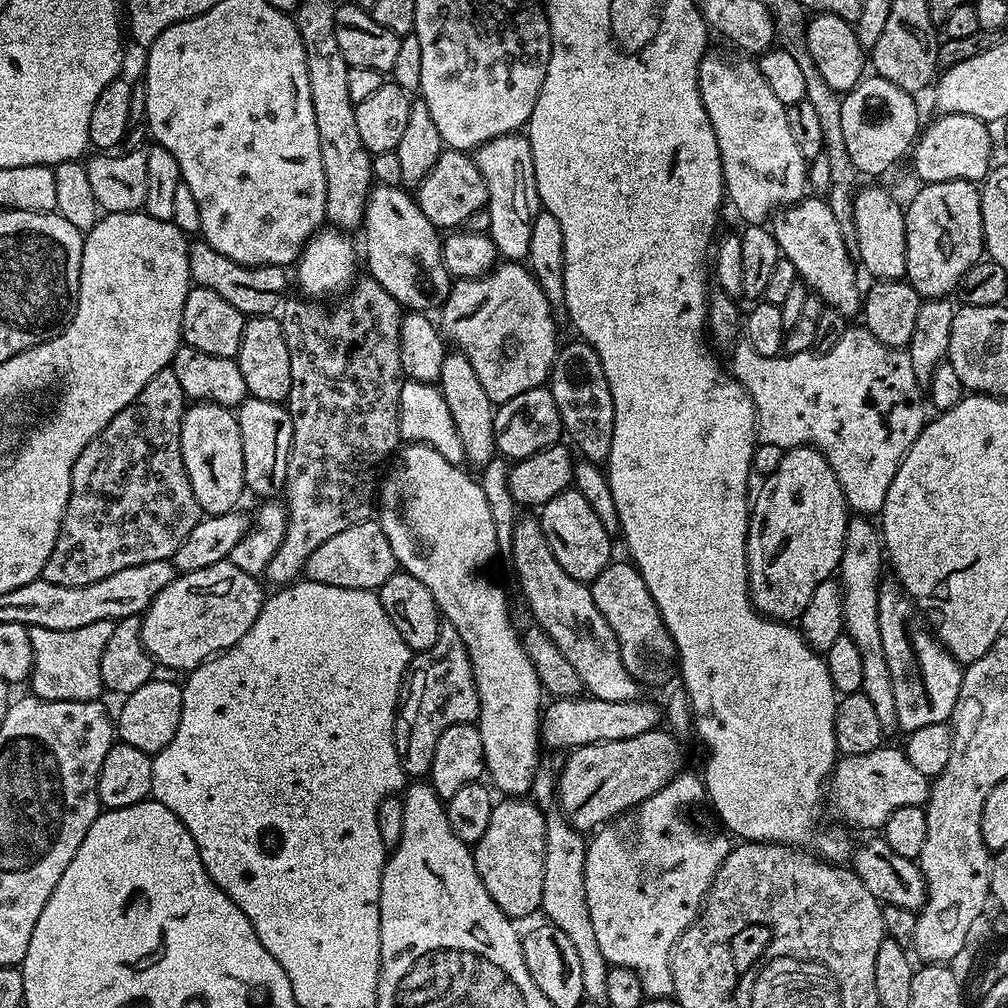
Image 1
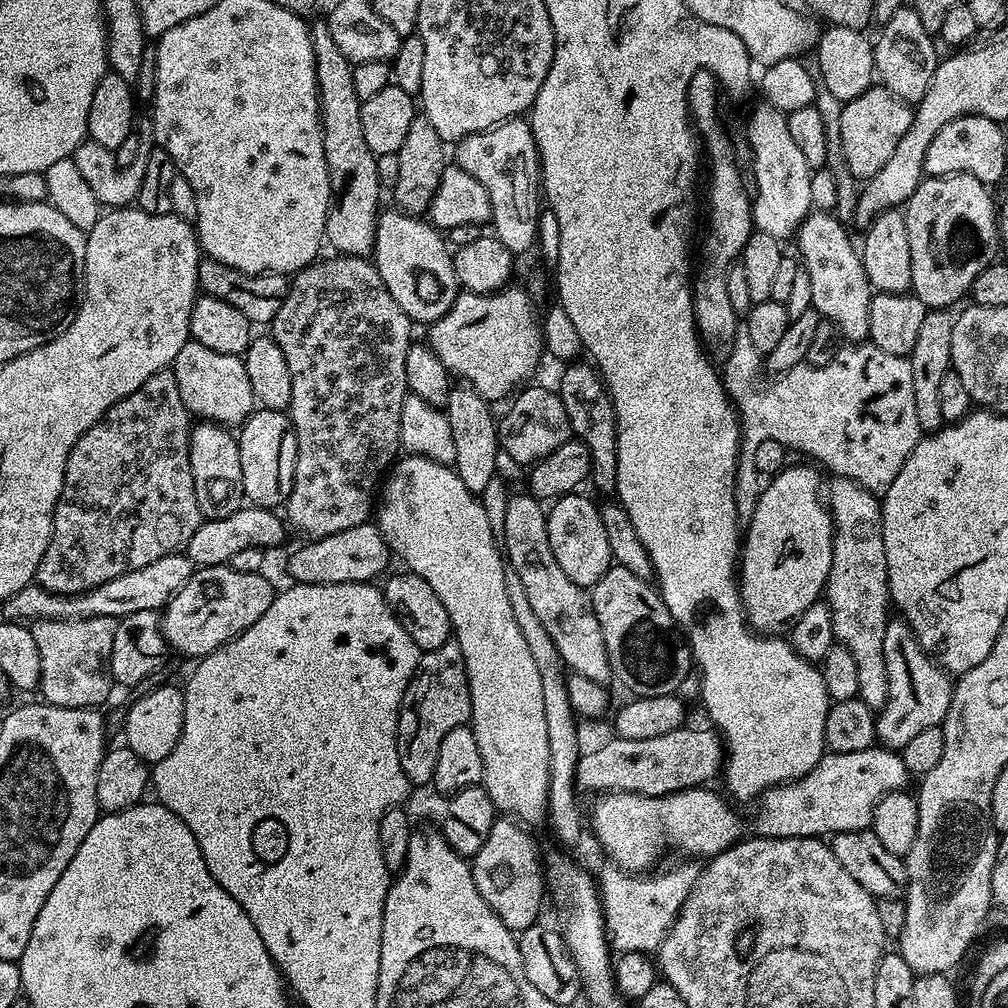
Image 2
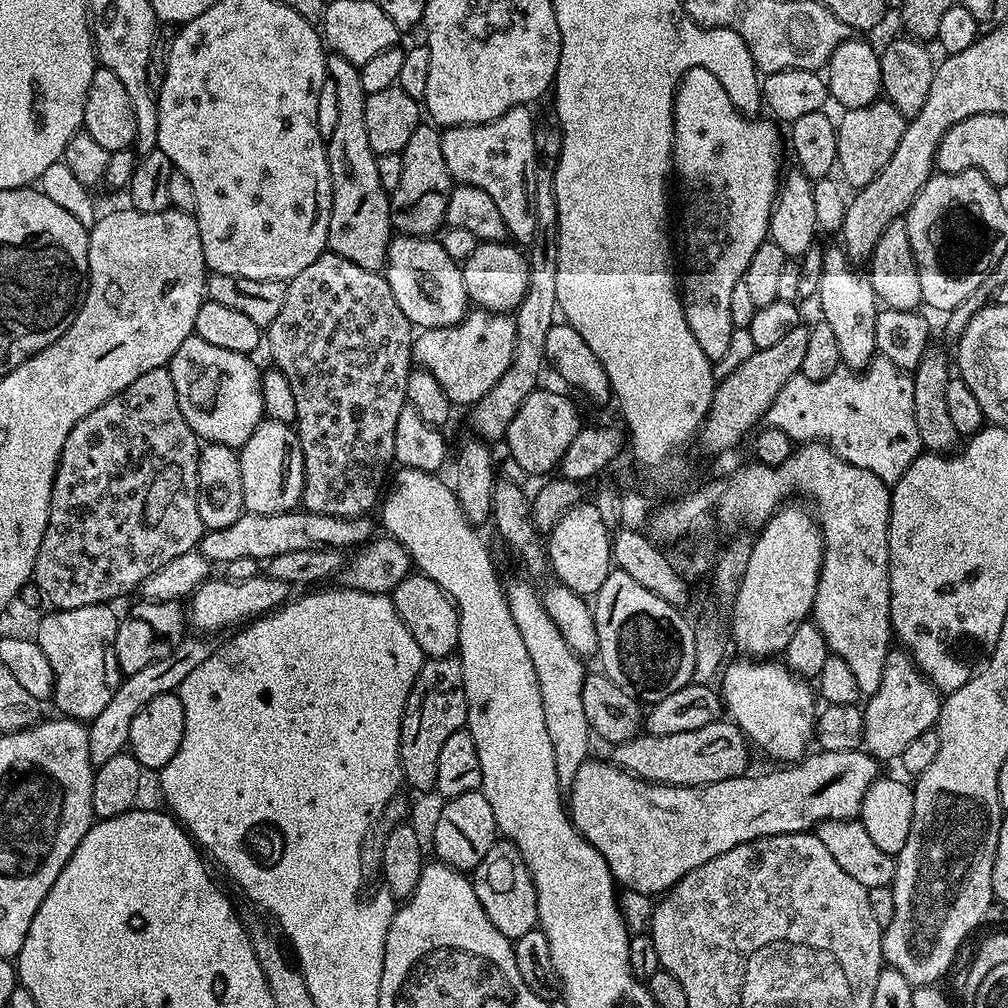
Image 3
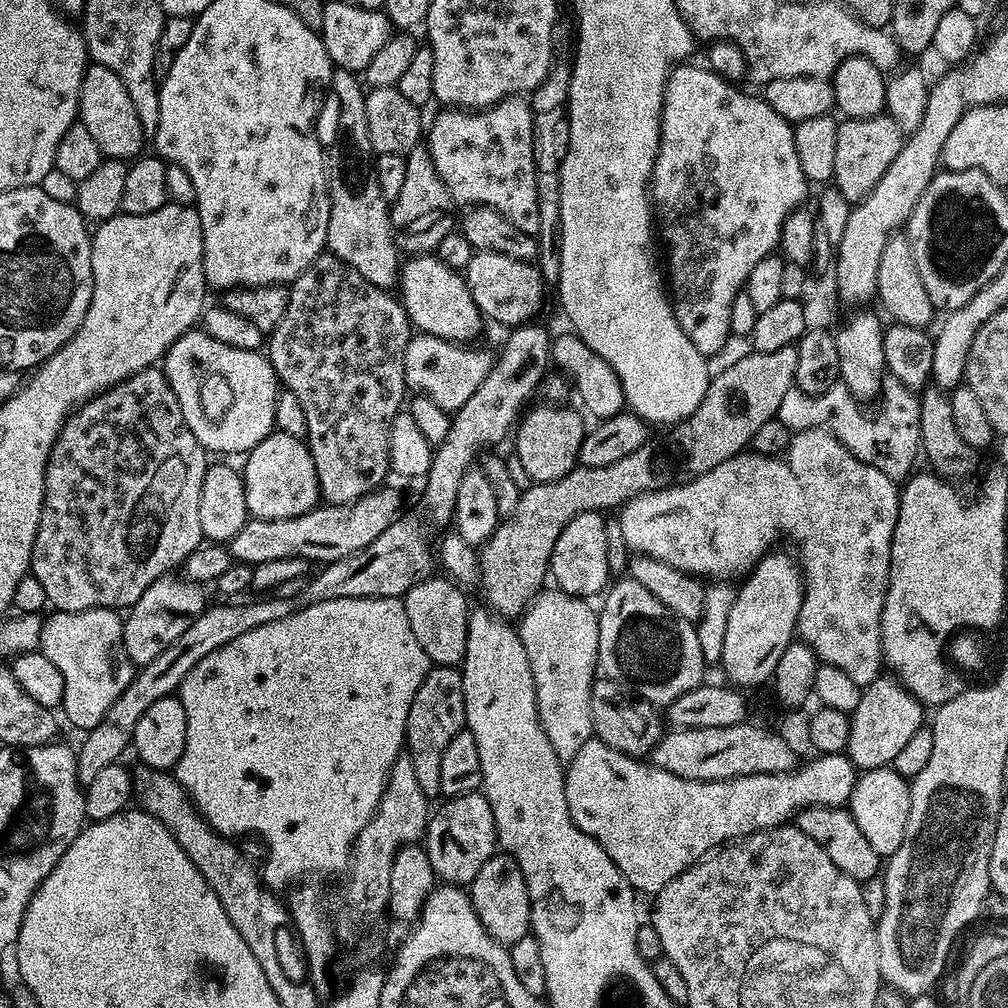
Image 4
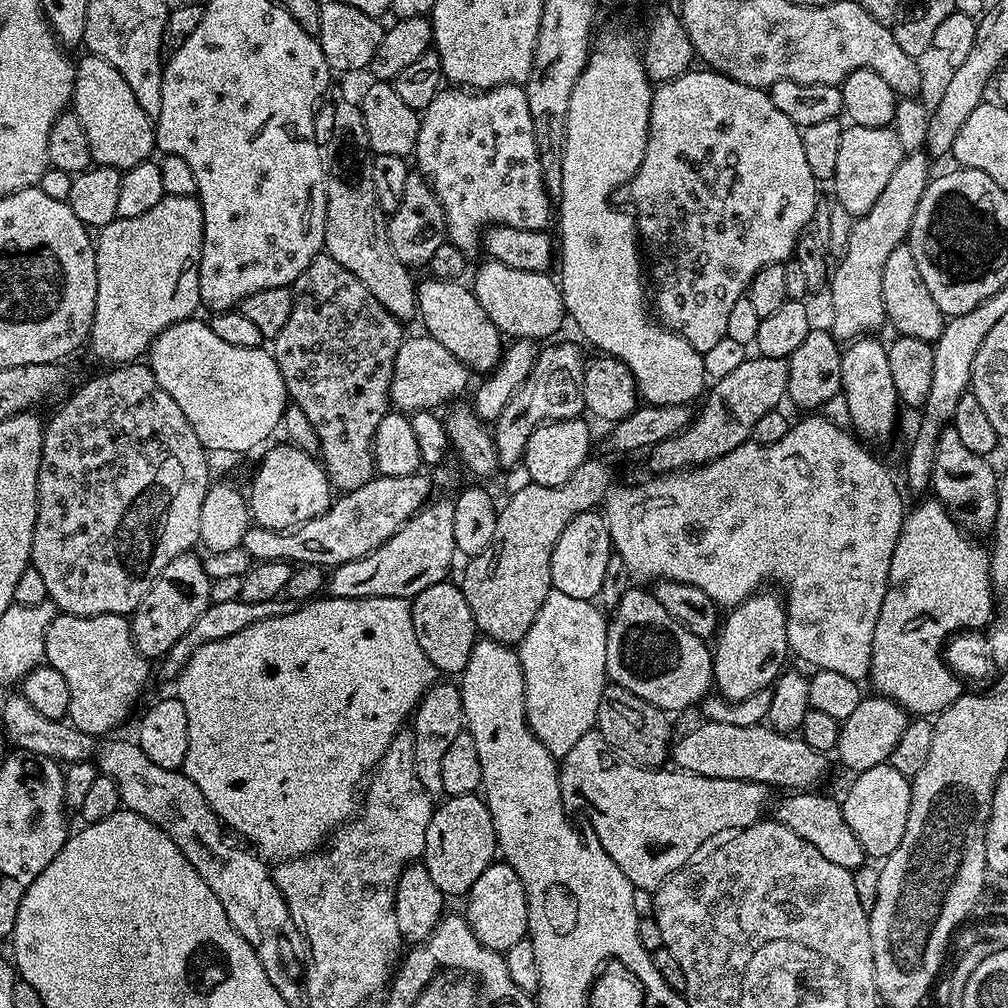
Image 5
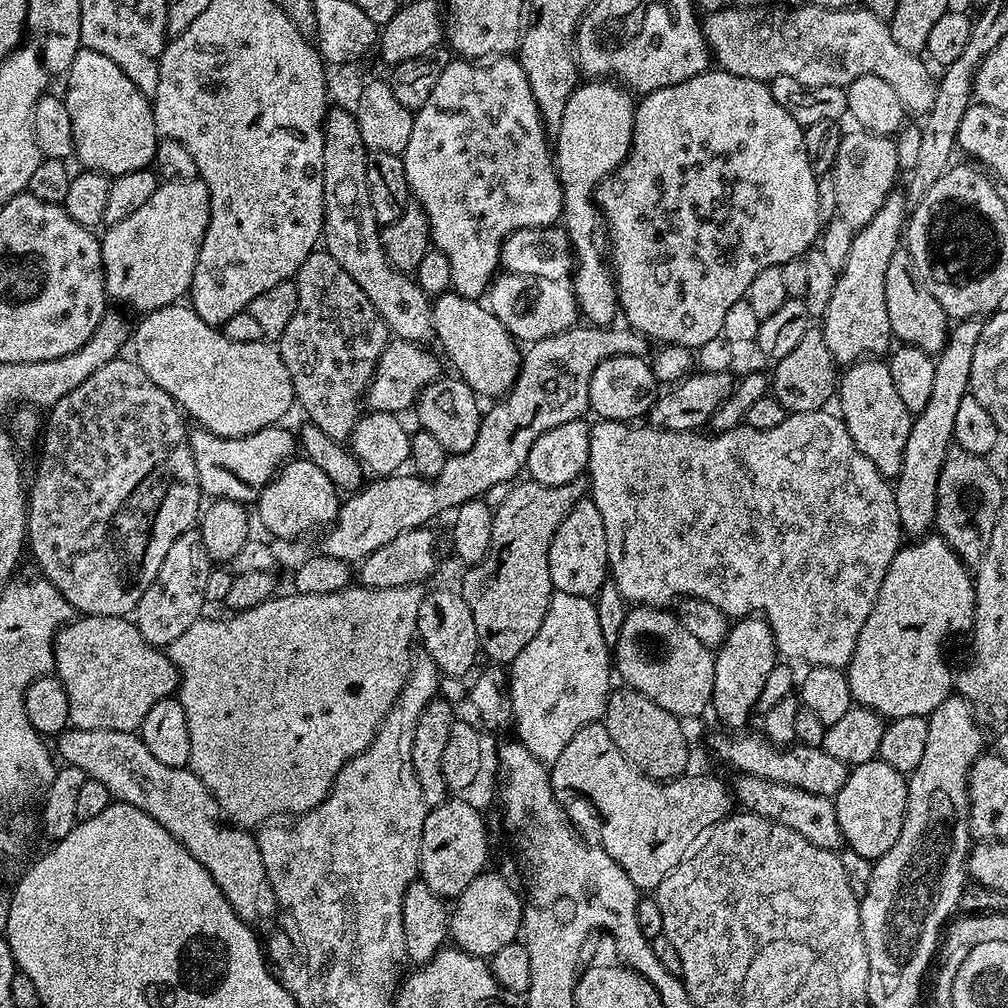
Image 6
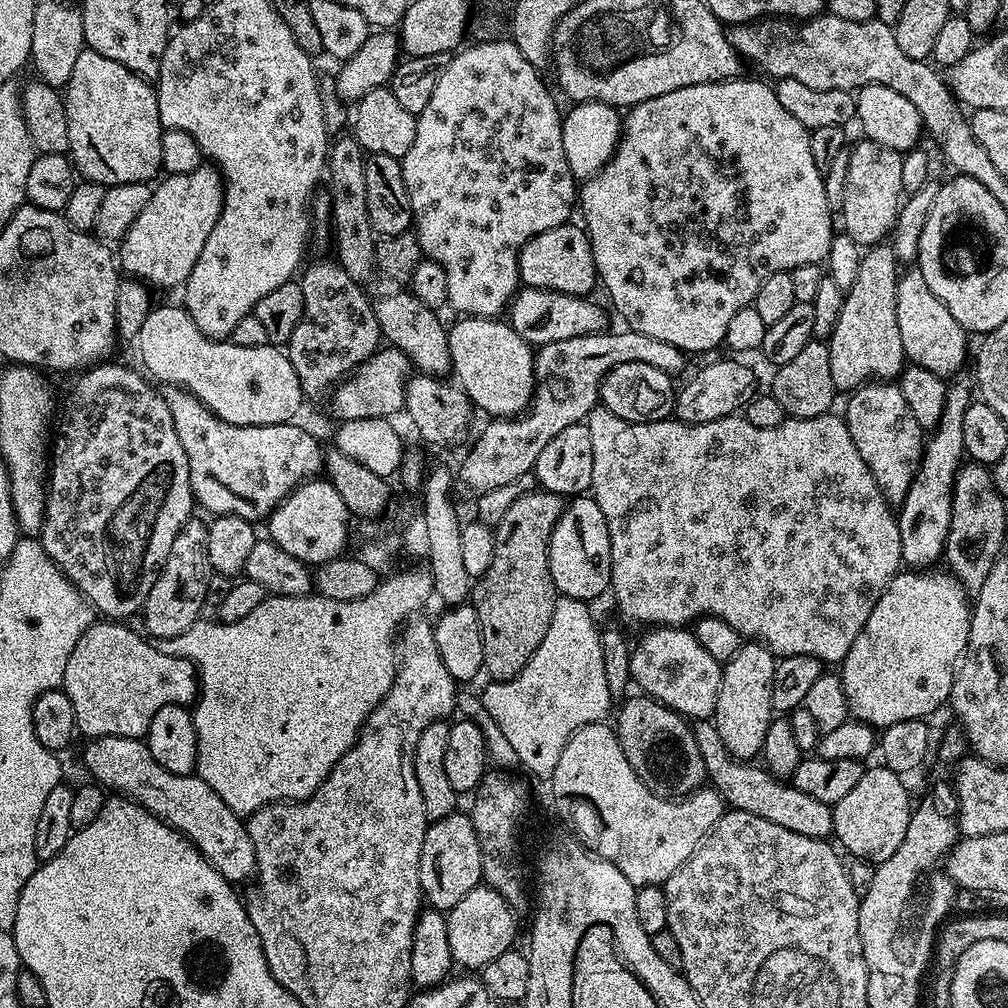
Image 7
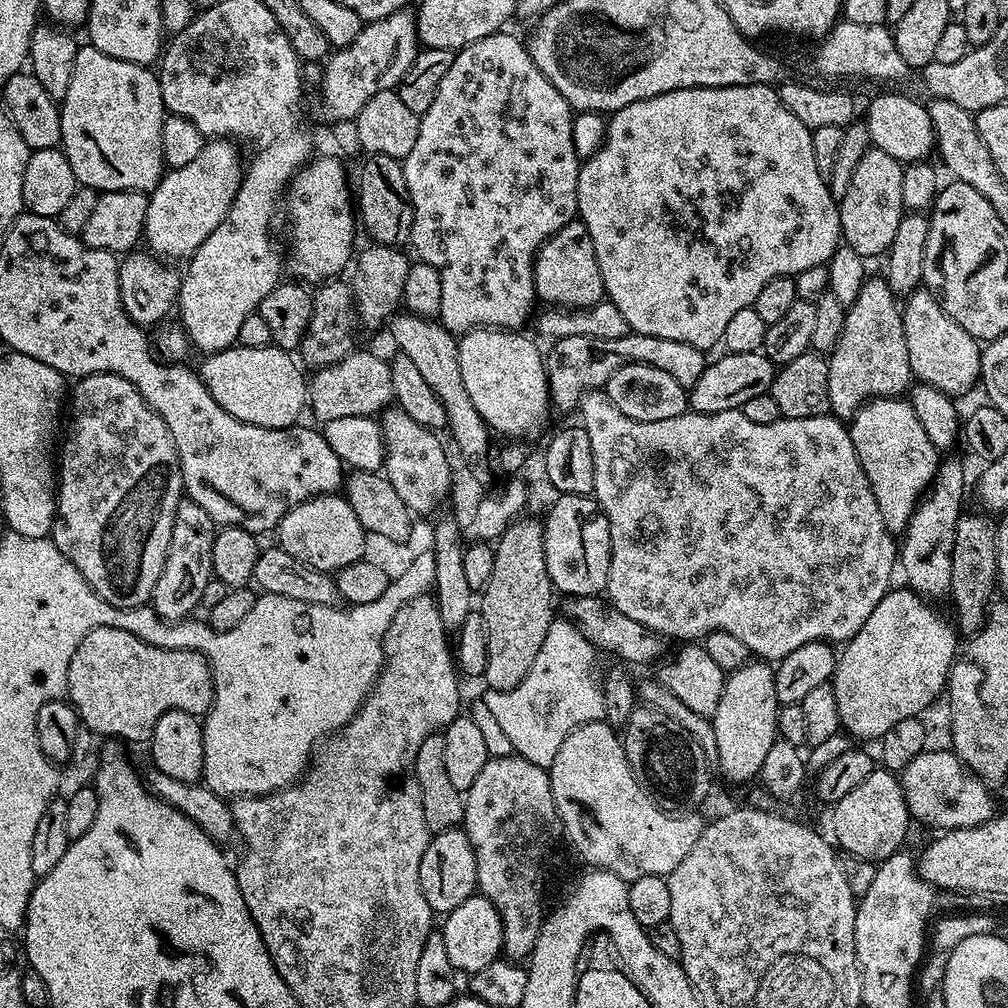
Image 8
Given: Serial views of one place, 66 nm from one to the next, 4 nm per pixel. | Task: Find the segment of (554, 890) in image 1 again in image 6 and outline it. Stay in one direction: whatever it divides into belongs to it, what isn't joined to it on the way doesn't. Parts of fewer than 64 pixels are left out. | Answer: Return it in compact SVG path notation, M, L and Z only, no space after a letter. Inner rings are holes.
M553 591L541 629L512 660L510 671L506 691L512 704L510 724L516 727L515 739L534 758L551 766L578 730L603 717L614 688L614 660L602 638L595 603L587 596Z

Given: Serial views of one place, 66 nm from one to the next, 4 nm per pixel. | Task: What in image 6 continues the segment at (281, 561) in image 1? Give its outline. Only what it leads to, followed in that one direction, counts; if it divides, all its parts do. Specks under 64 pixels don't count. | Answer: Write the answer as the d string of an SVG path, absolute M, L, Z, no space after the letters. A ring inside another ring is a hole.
M317 250L309 254L294 279L298 286L298 310L294 310L290 326L286 326L286 331L280 335L278 351L292 379L295 403L304 407L307 419L318 426L322 434L344 442L351 437L361 420L360 404L362 408L362 401L380 365L382 350L388 345L390 333L378 310L374 310L370 298L362 294L362 286L358 286L358 282L354 282L354 278L350 278L350 274L346 274L346 270L342 270L342 266L338 266L328 252Z

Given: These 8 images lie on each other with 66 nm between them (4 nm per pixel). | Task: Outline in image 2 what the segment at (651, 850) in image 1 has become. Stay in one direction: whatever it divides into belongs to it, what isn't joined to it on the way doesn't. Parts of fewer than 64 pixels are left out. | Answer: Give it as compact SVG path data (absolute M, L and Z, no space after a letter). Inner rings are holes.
M695 863L676 864L673 868L668 868L665 872L653 871L651 874L633 874L624 872L618 867L607 866L598 872L598 891L600 894L600 906L604 910L604 926L608 933L611 947L617 953L621 952L646 952L655 953L664 941L664 936L672 928L672 923L676 921L681 908L688 901L688 895L692 893L692 888L696 885L696 880L700 876L701 869L695 868Z

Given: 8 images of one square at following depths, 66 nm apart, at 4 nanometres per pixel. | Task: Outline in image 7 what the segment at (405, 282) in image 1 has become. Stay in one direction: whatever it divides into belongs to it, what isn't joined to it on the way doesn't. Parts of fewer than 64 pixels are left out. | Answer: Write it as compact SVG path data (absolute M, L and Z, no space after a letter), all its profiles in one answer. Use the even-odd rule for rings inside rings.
M466 316L457 319L456 325L448 328L450 342L450 369L455 383L463 388L468 399L477 409L480 408L492 418L511 418L519 416L531 403L532 391L535 388L536 357L533 345L527 344L519 334L513 330L511 324L500 318L485 318L483 316Z

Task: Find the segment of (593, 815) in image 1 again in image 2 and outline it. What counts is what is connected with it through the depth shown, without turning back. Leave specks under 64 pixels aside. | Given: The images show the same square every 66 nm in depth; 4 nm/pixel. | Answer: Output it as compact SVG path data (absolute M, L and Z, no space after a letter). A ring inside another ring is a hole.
M683 726L658 738L633 741L611 738L593 752L585 751L576 767L576 786L581 792L637 792L643 796L669 796L687 788L707 785L721 775L726 745L711 727Z

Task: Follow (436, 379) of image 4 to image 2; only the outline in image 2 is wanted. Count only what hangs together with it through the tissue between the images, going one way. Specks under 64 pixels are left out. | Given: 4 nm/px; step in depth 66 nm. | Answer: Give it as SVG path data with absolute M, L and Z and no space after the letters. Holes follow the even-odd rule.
M505 286L498 292L466 292L461 291L456 297L456 302L453 304L452 309L445 314L442 318L438 318L435 322L427 329L428 336L426 336L426 343L434 350L434 354L438 354L438 362L442 362L442 366L446 366L446 370L453 377L456 376L457 381L463 382L465 385L471 386L474 391L480 395L484 400L489 402L495 402L495 400L500 400L503 396L511 397L513 393L517 391L521 386L527 385L528 380L536 372L536 367L540 364L540 355L543 357L545 355L546 349L544 346L544 337L542 335L542 324L538 319L538 312L536 312L532 307L534 307L534 301L531 296L528 295L527 291L523 287L512 288L513 286Z

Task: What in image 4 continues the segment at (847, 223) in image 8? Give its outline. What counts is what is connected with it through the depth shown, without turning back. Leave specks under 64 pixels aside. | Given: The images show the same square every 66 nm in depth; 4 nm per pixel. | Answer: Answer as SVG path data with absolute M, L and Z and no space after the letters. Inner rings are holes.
M684 62L673 68L672 73L668 76L668 84L664 87L664 105L660 115L658 158L654 162L650 181L650 199L654 205L655 219L658 221L659 239L661 236L665 246L668 247L666 276L670 281L672 308L676 311L676 317L686 338L690 338L690 342L694 342L694 346L698 346L700 353L708 357L710 354L715 354L726 342L726 338L732 335L730 306L734 306L734 298L739 292L745 291L750 278L750 270L754 270L754 266L758 266L758 262L762 262L762 258L773 255L779 249L782 226L788 215L803 205L800 203L808 196L810 182L802 174L802 166L798 162L798 150L794 150L793 125L789 124L786 118L782 118L782 114L770 110L768 103L759 95L751 96L750 93L735 88L732 85L735 83L729 82L719 72L704 68L695 68L692 62ZM886 114L861 120L845 119L838 130L838 150L834 154L834 186L847 200L853 202L864 200L874 186L878 186L878 178L886 174L890 162L898 158L898 150L902 150L906 133L900 129L898 122Z

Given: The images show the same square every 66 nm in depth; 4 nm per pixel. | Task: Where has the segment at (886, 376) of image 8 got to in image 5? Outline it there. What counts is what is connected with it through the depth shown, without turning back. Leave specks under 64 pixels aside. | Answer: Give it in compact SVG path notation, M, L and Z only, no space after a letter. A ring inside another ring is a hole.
M923 151L909 152L904 161L894 170L886 190L882 190L878 202L864 216L855 217L850 230L850 242L839 257L840 265L835 265L830 276L832 288L832 324L830 331L837 340L851 342L876 334L880 327L885 327L884 303L882 302L882 270L886 258L898 245L905 243L912 225L918 202L926 190L930 173L930 160Z

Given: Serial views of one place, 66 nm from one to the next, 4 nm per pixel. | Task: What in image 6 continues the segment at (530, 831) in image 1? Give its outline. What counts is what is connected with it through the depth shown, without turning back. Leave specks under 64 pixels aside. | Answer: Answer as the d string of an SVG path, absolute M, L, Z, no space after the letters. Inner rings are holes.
M485 870L462 890L450 912L450 940L457 948L472 956L490 958L502 950L502 946L517 943L524 922L524 900L521 893L512 889L508 880L503 880L493 870Z

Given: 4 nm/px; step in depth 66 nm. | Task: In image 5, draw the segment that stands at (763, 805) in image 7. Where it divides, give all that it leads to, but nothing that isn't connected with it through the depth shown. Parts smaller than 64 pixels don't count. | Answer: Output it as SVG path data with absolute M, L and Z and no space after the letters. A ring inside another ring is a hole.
M796 790L788 796L774 812L774 818L782 826L794 830L798 838L806 838L814 850L822 850L826 854L829 862L835 862L836 865L842 866L849 870L861 868L866 862L862 842L854 838L854 830L850 830L849 824L844 817L844 809L841 801L832 796L823 796L820 790Z

